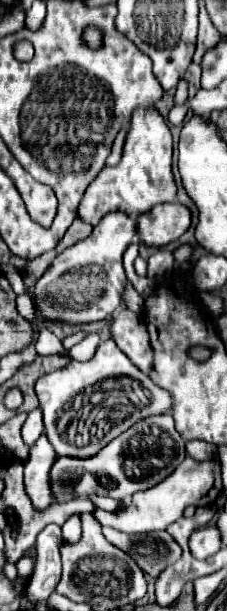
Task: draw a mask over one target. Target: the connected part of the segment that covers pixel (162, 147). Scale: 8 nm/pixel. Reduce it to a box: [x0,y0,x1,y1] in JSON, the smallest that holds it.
[78,106,176,226]

